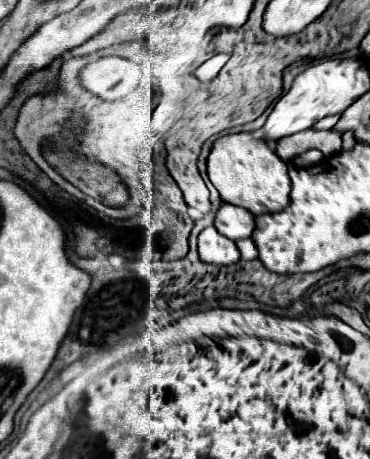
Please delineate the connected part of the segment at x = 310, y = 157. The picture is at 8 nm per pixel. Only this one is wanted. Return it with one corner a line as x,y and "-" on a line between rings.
311,149
297,156
293,164
296,167
308,167
318,161
322,161
324,155
317,149

